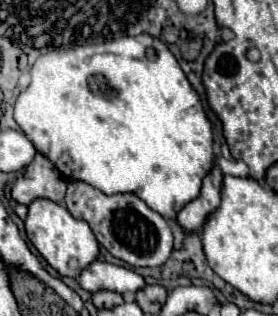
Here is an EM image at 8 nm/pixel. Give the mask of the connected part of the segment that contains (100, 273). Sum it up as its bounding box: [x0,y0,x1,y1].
[79,261,145,293]

